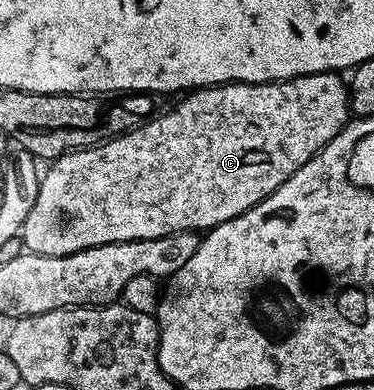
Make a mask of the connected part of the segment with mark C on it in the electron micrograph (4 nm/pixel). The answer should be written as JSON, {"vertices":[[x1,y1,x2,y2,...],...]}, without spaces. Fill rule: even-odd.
{"vertices":[[340,72,316,73,315,75,303,75,286,81,268,81,262,85,255,83,235,83,234,85,210,85,208,89,195,89,186,92,180,98,178,105,170,107,166,113,158,112,149,118,144,125,138,125,130,133,120,133,118,137,110,137,108,141,102,141,99,145,89,145,86,149,76,149,57,157,48,166,49,170,41,173,41,186,39,195,35,199,35,207,31,207,31,215,23,223,19,234,24,248,31,253,39,255,71,255,75,251,87,251,91,247,99,247,107,243,123,243,124,241,142,241,143,239,159,239,170,237,173,233,197,233,208,231,219,223,227,223,227,219,235,219,243,215,251,207,258,205,267,195,271,195,303,163,310,161,320,149,351,120,349,108,349,86,346,78]]}

